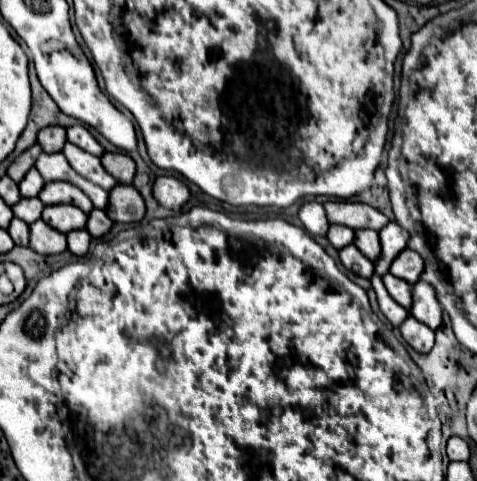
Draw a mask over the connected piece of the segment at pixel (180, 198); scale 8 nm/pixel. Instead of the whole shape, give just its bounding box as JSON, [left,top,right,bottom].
[154,176,190,210]

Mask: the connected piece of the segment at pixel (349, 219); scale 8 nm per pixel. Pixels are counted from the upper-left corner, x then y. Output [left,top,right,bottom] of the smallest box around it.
[324,200,388,230]

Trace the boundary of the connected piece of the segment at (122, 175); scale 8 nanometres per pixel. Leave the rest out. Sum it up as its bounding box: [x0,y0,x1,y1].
[102,152,136,184]

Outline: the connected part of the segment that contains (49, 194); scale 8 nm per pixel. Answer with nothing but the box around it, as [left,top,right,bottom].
[38,180,94,214]

